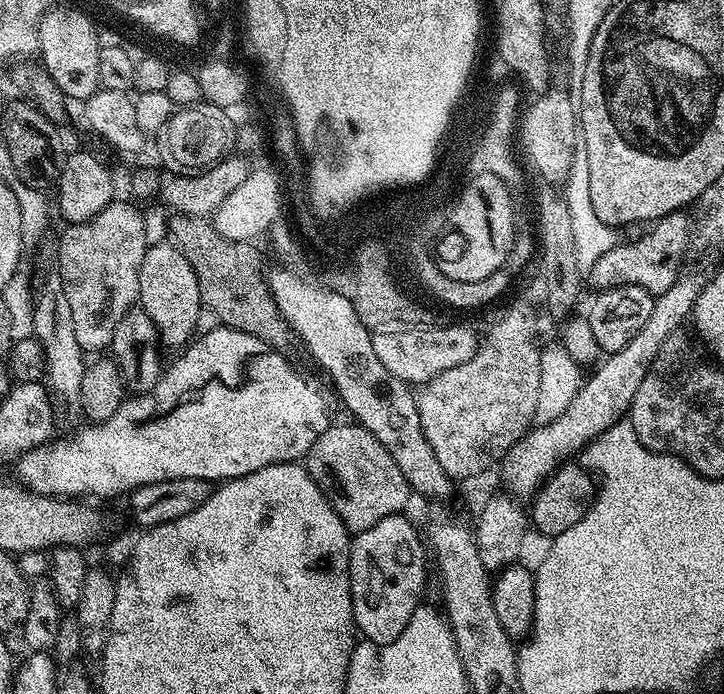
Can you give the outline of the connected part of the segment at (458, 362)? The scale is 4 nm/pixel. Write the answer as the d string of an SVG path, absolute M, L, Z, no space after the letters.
M458 322L445 323L438 328L404 326L396 330L400 332L382 331L386 330L372 332L374 354L378 354L378 362L382 362L382 366L386 366L386 370L390 370L390 374L394 374L394 378L404 381L409 386L423 386L438 374L442 374L454 366L462 366L462 362L466 362L475 354L478 345L478 336L475 336L466 325L458 324Z

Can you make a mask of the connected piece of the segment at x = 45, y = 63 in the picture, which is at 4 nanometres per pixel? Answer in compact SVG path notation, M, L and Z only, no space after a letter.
M64 8L49 10L45 20L40 24L38 56L42 61L42 67L50 74L50 78L54 78L58 90L62 90L62 94L69 101L89 100L102 87L98 70L102 41L96 37L96 33L96 25L89 20L83 20L80 15L72 16Z

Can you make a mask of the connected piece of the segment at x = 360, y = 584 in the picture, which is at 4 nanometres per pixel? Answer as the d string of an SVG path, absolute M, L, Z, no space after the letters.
M401 514L399 516L387 516L382 518L382 522L374 522L374 526L370 526L370 530L362 530L355 533L351 537L350 547L348 550L348 577L350 578L350 594L352 595L352 622L357 633L360 632L365 641L369 644L389 644L394 642L402 634L402 630L406 630L406 626L410 622L410 618L414 614L416 608L421 607L422 600L420 595L424 592L424 552L426 556L426 544L420 536L416 533L416 528L407 520L407 515Z

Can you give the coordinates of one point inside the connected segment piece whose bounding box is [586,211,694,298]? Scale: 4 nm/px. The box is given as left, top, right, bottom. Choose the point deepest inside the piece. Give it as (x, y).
(653, 261)

